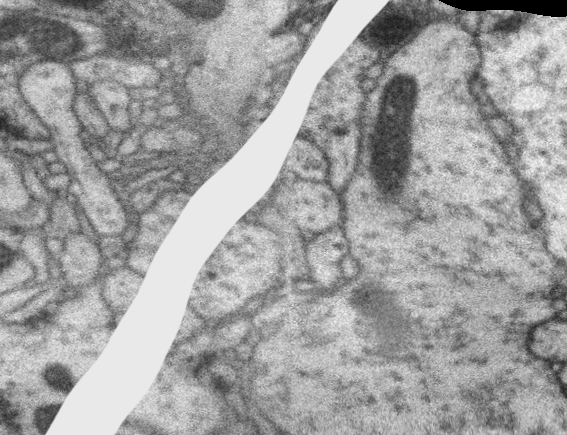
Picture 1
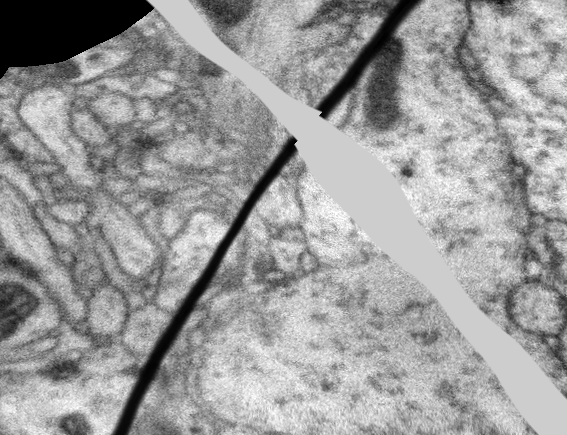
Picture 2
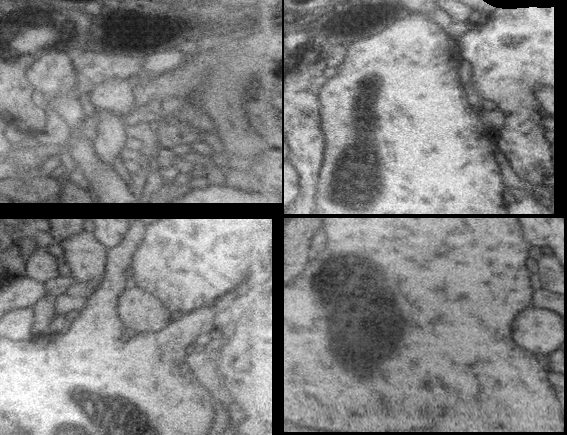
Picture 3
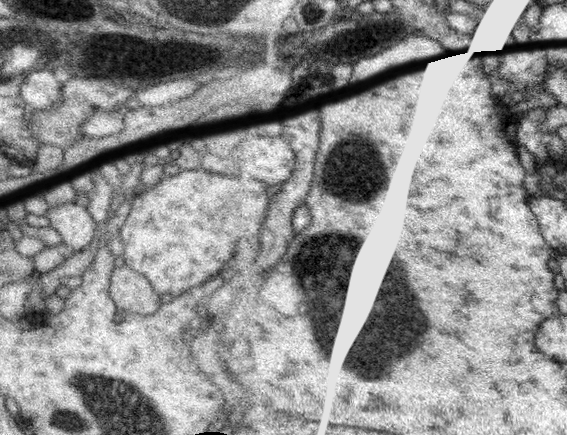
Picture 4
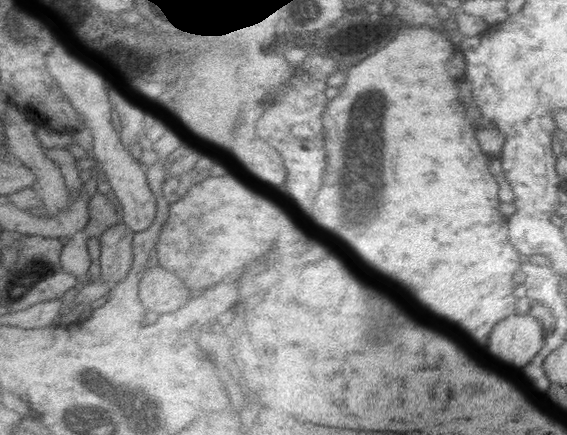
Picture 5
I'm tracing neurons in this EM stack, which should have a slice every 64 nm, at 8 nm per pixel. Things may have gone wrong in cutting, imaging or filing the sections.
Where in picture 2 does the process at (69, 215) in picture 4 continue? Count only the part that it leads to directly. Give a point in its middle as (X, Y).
(106, 312)

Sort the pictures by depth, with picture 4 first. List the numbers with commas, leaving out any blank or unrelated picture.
4, 3, 5, 1, 2

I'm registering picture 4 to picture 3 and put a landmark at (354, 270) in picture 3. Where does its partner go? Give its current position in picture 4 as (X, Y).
(341, 255)

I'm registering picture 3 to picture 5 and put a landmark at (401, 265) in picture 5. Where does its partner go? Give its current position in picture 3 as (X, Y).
(410, 241)

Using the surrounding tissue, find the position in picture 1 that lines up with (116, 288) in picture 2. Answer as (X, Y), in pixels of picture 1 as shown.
(91, 246)

